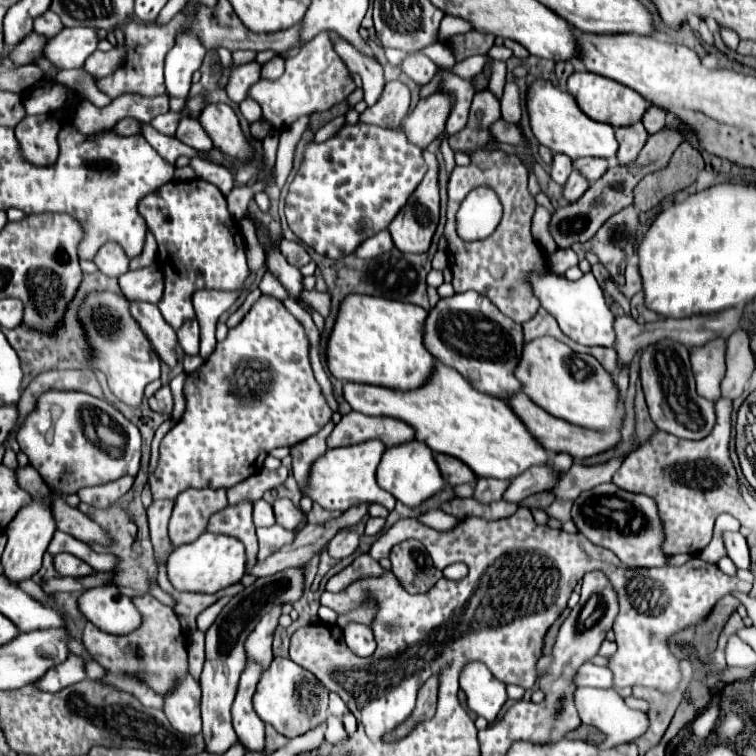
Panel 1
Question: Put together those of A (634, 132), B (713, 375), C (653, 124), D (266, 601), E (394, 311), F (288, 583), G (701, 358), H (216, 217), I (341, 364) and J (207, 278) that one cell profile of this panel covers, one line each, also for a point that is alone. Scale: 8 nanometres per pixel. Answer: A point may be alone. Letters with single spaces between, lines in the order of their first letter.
A
B G
C
D F
E I
H J

